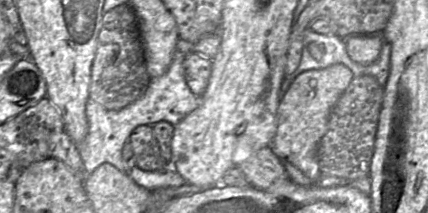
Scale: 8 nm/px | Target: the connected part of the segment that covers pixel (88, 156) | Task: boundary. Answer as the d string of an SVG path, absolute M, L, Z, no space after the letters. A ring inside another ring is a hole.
M175 50L167 72L162 76L151 78L144 95L123 109L107 110L97 102L88 100L86 105L88 134L77 145L86 176L92 174L102 164L113 165L121 172L128 173L122 159L122 149L135 128L142 125L153 126L161 121L176 126L199 106L199 98L191 92L184 76L183 62L187 54L181 50Z

